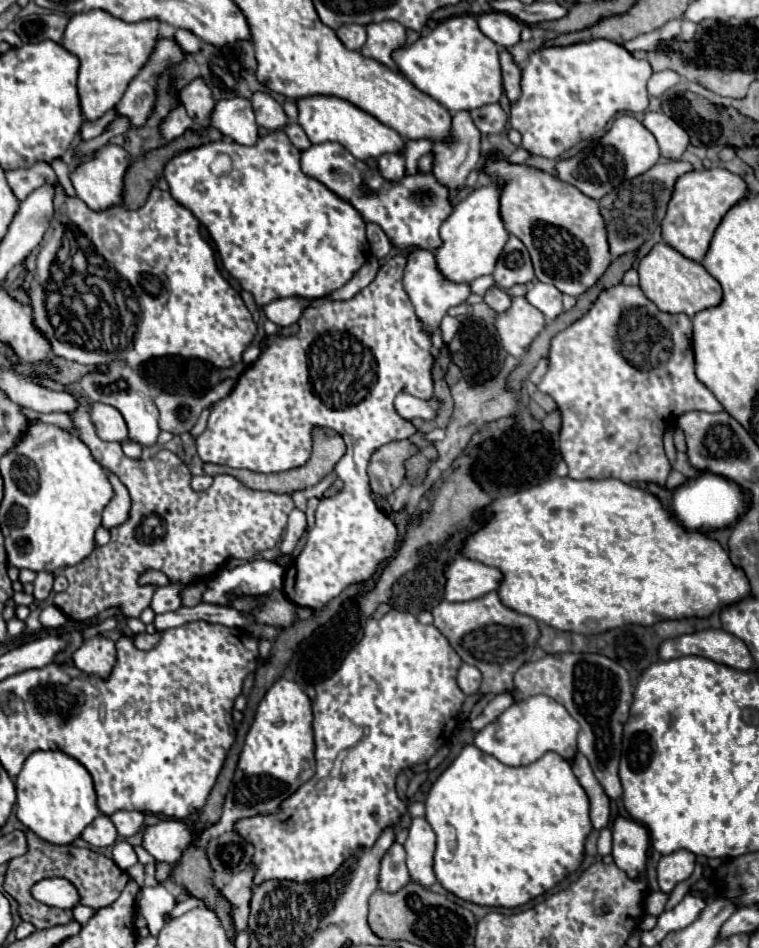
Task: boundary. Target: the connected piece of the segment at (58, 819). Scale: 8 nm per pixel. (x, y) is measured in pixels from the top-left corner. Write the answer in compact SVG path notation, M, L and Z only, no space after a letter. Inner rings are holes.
M49 750L35 752L23 764L15 780L17 788L17 818L45 842L67 846L81 838L83 830L99 816L97 794L91 774L71 756Z

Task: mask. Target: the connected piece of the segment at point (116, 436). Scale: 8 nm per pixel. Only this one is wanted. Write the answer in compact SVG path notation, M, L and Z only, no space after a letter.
M101 402L91 404L91 422L97 430L97 436L107 442L121 442L127 438L127 424L113 406Z

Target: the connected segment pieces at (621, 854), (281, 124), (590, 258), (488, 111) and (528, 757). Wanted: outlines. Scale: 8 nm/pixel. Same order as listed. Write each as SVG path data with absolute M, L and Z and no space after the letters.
M617 816L613 822L613 860L631 878L645 870L649 834L647 828L629 818Z
M255 92L251 98L251 104L253 104L259 126L273 132L273 130L283 130L289 124L289 118L283 112L281 104L277 100L273 100L269 94Z
M491 154L485 170L503 180L503 222L507 230L527 246L537 280L553 284L563 294L575 298L595 286L611 266L607 228L599 204L593 198L579 194L575 186L559 182L553 174L509 164L507 160L495 160Z
M487 104L481 108L471 110L471 118L475 120L475 126L483 134L493 134L493 132L503 132L507 126L507 114L499 104Z
M539 694L507 708L493 724L485 726L475 736L475 746L507 766L529 766L547 752L557 752L565 760L573 760L577 754L577 732L579 724L567 710L553 698Z

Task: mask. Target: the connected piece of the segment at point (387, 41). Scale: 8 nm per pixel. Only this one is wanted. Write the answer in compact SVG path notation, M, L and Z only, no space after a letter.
M381 22L367 26L367 42L361 48L361 54L375 58L391 70L399 70L393 60L393 52L403 48L407 40L407 30L399 22Z

